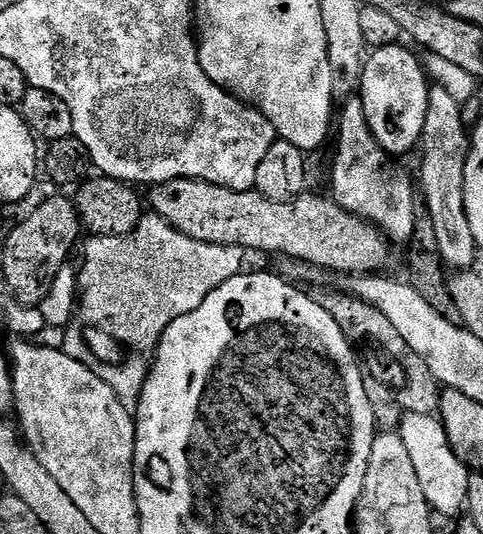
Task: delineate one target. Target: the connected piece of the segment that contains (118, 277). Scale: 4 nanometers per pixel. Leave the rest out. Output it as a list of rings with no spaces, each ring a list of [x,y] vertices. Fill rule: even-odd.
[[[145,215],[139,221],[139,226],[124,237],[91,235],[86,241],[82,246],[83,266],[78,266],[77,269],[81,298],[77,313],[81,321],[83,317],[84,326],[109,332],[120,344],[130,349],[122,365],[103,365],[101,376],[113,387],[123,404],[131,407],[143,394],[147,377],[151,374],[155,351],[159,348],[159,341],[169,323],[173,323],[173,319],[181,319],[181,315],[189,315],[189,311],[197,311],[197,307],[201,307],[201,303],[205,303],[205,299],[209,299],[209,295],[213,295],[213,291],[217,291],[221,283],[244,272],[245,250],[240,245],[218,245],[193,239],[158,215]]]

